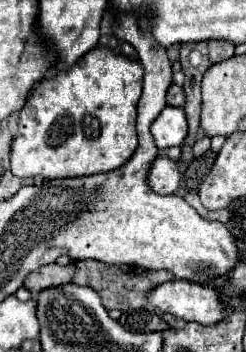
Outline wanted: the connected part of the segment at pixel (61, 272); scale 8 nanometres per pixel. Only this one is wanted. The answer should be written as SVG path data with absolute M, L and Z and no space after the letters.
M71 262L69 266L59 266L59 264L47 264L41 266L41 270L29 274L29 278L25 280L25 286L31 290L31 296L37 298L37 294L45 288L53 288L53 286L63 286L69 284L73 280L75 274L75 262Z

